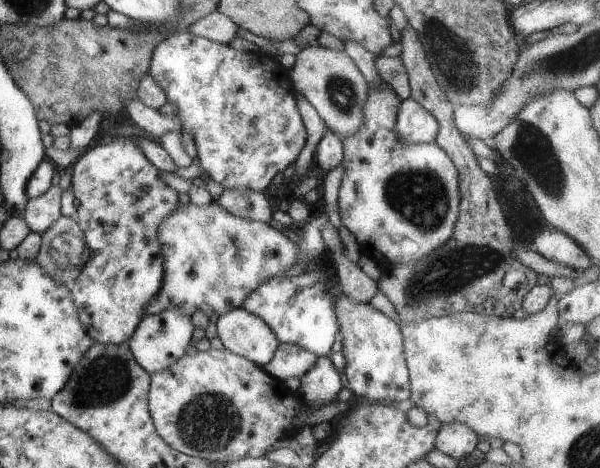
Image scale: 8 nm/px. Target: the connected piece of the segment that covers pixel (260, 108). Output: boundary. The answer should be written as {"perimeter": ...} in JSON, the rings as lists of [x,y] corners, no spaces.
{"perimeter":[[[181,30],[154,47],[147,73],[166,94],[166,102],[176,107],[176,115],[182,121],[180,132],[192,133],[200,167],[222,190],[263,191],[278,171],[283,172],[296,160],[305,145],[307,135],[296,108],[295,92],[286,70],[275,57],[259,52],[235,51],[227,44]]]}

